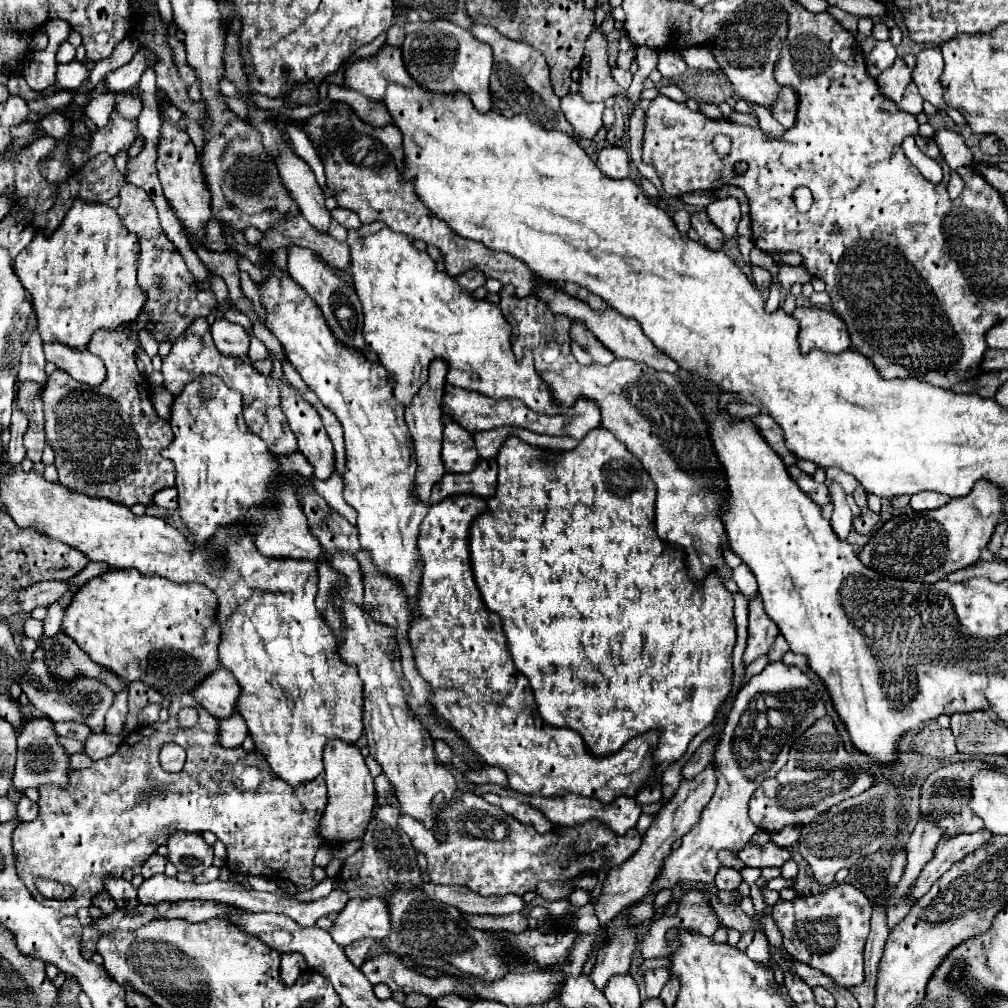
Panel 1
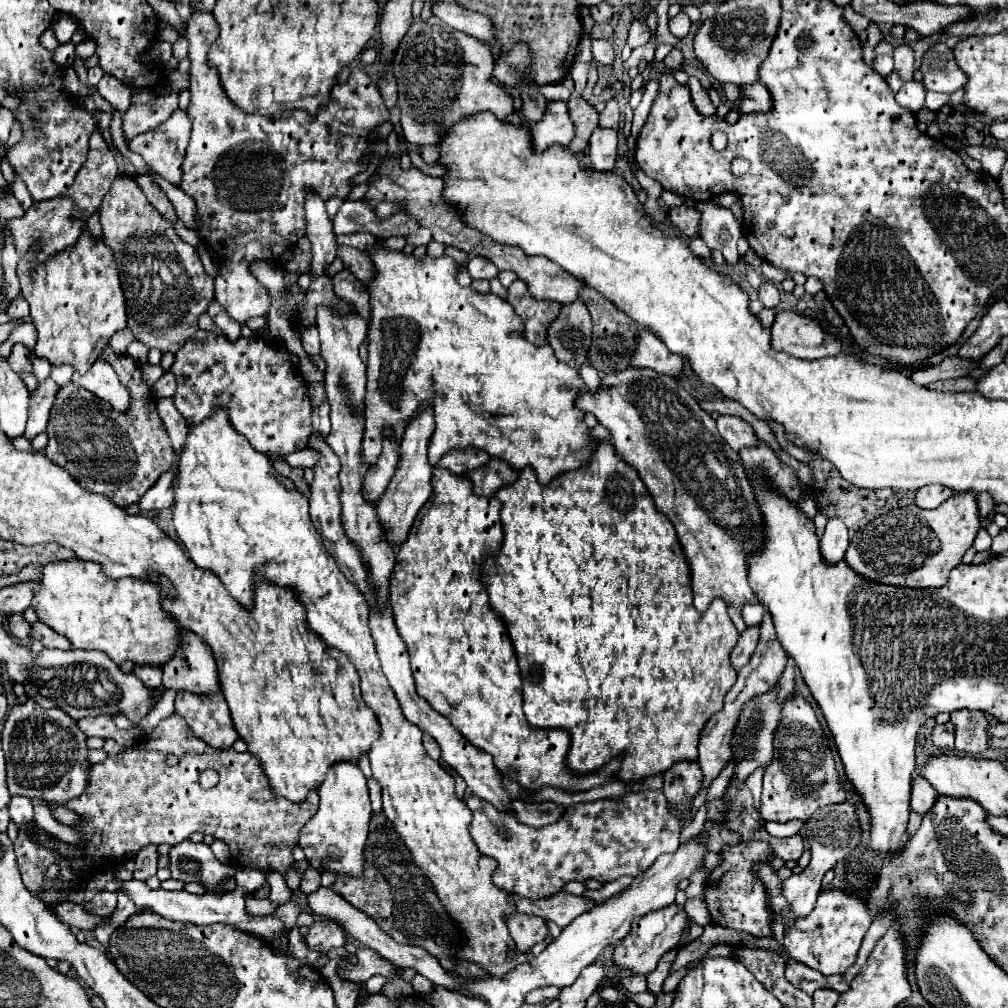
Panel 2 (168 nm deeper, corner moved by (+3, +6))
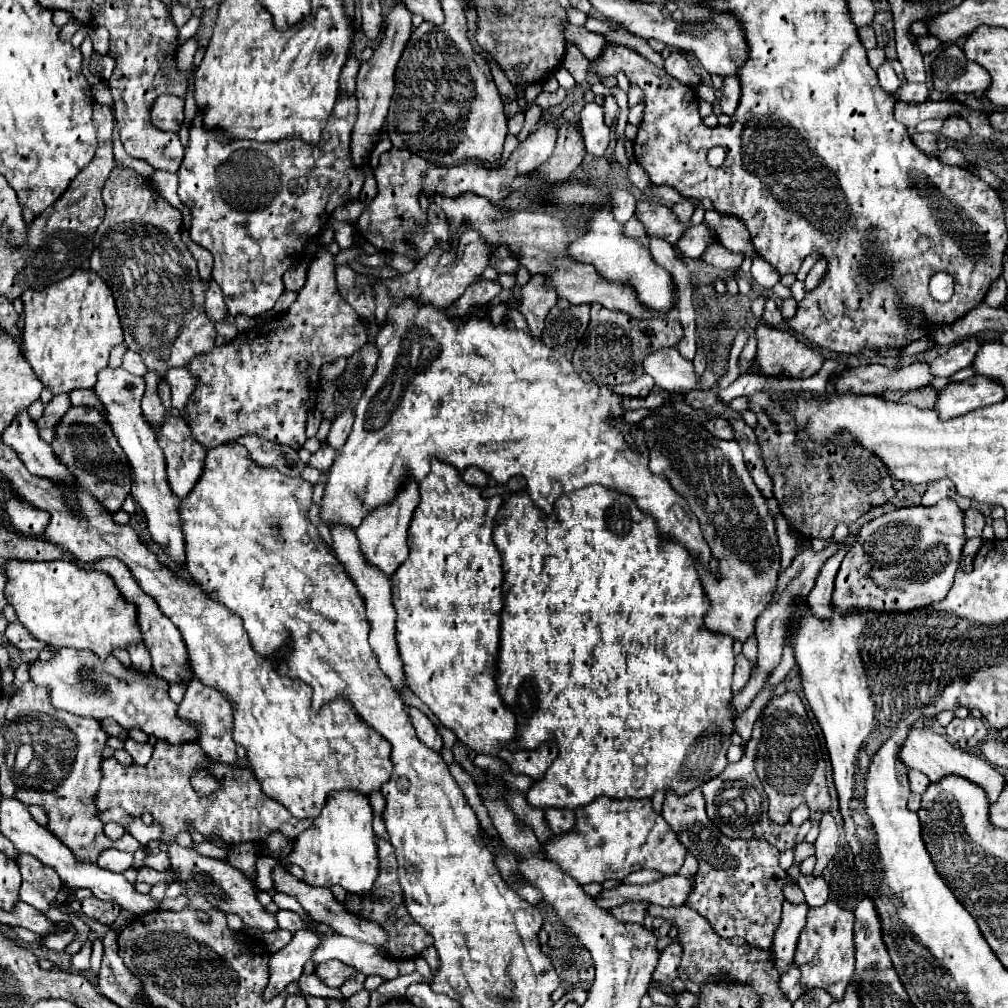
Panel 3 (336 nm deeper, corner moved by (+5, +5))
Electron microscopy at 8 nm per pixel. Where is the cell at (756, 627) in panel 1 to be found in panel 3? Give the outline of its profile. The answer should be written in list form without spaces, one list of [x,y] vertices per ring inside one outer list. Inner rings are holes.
[[[738,655],[736,657],[736,667],[734,667],[734,681],[732,681],[732,691],[734,693],[740,691],[746,685],[746,681],[750,677],[750,671],[752,671],[752,663],[744,655]]]

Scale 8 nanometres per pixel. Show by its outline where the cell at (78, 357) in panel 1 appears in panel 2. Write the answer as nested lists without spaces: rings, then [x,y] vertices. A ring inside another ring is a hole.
[[[98,360],[88,372],[88,378],[76,376],[74,382],[122,414],[130,410],[130,390],[118,380],[114,368],[106,360]]]

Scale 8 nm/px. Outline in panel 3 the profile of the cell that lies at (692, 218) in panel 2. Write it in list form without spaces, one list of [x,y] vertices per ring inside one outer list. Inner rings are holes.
[[[640,199],[638,201],[636,215],[644,223],[646,233],[664,237],[674,247],[678,245],[678,239],[682,239],[684,231],[690,227],[688,223],[682,223],[680,219],[676,219],[676,215],[672,213],[670,207],[648,203],[648,199]]]

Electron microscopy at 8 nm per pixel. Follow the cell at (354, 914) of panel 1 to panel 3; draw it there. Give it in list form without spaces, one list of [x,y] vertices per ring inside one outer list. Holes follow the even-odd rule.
[[[300,929],[294,933],[292,941],[270,955],[270,981],[264,989],[264,999],[270,1001],[286,989],[288,983],[296,981],[302,975],[302,967],[312,959],[314,949],[320,945],[320,937],[310,929]]]

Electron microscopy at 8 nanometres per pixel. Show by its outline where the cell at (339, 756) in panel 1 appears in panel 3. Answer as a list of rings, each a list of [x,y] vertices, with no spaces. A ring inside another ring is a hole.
[[[348,789],[332,791],[318,819],[314,819],[312,827],[296,839],[288,861],[304,869],[304,883],[308,885],[340,885],[348,893],[370,893],[374,879],[378,877],[378,853],[372,831],[372,807],[368,803],[368,797]]]

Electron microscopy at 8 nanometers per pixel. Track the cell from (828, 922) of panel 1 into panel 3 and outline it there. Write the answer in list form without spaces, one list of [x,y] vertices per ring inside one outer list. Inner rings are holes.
[[[828,901],[822,907],[812,907],[808,911],[806,927],[798,939],[794,963],[802,971],[802,983],[808,989],[822,987],[836,1001],[842,999],[854,975],[854,913],[842,909],[834,901]]]

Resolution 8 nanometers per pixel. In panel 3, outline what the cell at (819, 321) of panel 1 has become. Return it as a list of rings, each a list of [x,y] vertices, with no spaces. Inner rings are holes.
[[[758,325],[756,327],[756,337],[758,337],[758,353],[756,353],[756,361],[762,369],[764,375],[790,375],[790,377],[810,377],[814,373],[818,373],[818,369],[824,363],[824,357],[810,345],[802,343],[800,339],[794,337],[794,333],[788,331],[788,337],[782,329],[778,327],[770,327],[770,325]]]

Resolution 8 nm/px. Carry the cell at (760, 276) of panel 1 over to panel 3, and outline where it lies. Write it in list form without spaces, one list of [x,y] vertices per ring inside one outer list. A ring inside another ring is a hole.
[[[772,297],[766,299],[766,305],[764,305],[764,319],[768,325],[774,325],[774,327],[780,327],[782,325],[782,313],[778,309],[778,305],[774,303]]]

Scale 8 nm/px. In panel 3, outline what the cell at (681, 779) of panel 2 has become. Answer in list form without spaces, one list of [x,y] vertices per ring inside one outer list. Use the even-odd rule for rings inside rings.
[[[700,787],[678,795],[666,791],[662,817],[676,831],[680,843],[698,857],[698,873],[686,905],[710,921],[720,937],[742,937],[754,947],[770,949],[774,931],[782,915],[782,887],[792,883],[784,869],[778,867],[778,849],[766,839],[730,839],[706,815]]]

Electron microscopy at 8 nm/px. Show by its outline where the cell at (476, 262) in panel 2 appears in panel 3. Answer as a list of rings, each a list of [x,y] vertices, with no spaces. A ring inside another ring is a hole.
[[[498,249],[494,251],[494,255],[490,255],[490,267],[496,269],[498,273],[514,273],[518,269],[518,261],[514,259],[514,255],[510,255],[510,251]]]

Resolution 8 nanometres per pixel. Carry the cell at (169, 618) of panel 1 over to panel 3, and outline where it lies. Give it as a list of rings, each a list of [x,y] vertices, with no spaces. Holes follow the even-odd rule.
[[[12,561],[6,563],[6,599],[16,609],[20,623],[40,641],[54,649],[74,647],[88,649],[100,659],[106,659],[116,649],[128,649],[132,643],[142,643],[138,627],[138,611],[134,603],[122,599],[110,575],[86,571],[72,561]]]

